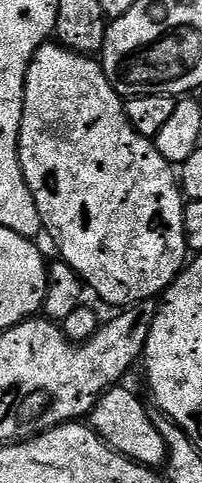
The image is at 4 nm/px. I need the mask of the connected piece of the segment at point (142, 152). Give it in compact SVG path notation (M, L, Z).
M59 44L42 45L32 53L32 59L28 65L28 71L24 76L24 103L22 104L22 120L20 121L20 135L18 136L17 154L20 157L20 171L24 177L24 183L26 183L30 188L30 192L34 196L34 204L38 208L41 227L46 231L46 234L48 230L49 236L56 241L56 246L60 249L59 257L63 259L63 261L68 262L70 264L70 268L74 268L76 270L76 273L79 274L81 279L86 283L87 289L89 286L89 288L92 289L102 301L109 302L110 305L116 306L115 308L124 308L127 307L129 303L133 302L147 302L155 299L157 296L163 295L169 284L175 280L177 274L179 274L186 265L186 257L184 258L184 254L186 255L186 243L184 240L184 207L186 205L186 199L182 193L181 187L178 185L177 175L176 178L172 175L173 167L165 161L163 157L161 157L155 148L153 139L144 138L131 124L129 124L128 118L124 115L124 102L120 95L114 92L112 85L110 85L106 80L101 63L97 61L95 57L78 54L74 50L69 50L67 46Z

